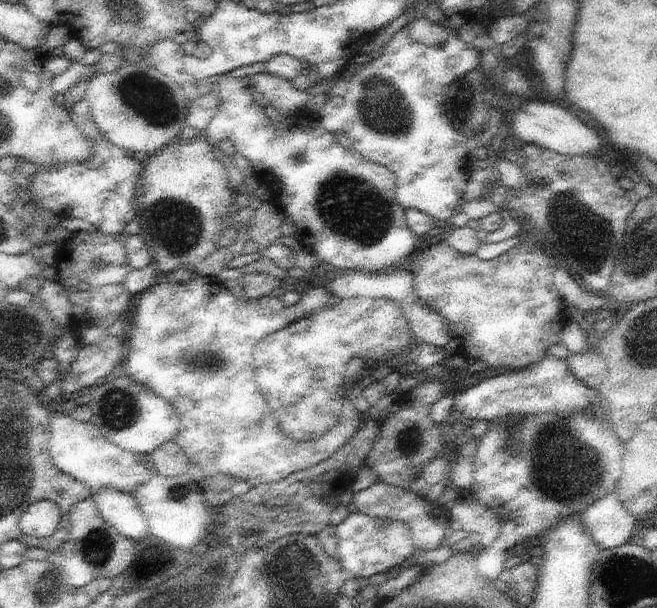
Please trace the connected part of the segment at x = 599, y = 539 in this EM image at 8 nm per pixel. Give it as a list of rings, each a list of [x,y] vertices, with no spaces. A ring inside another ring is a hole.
[[[617,490],[600,500],[594,500],[581,519],[600,550],[618,551],[627,546],[636,539],[634,531],[639,527],[637,518],[620,502]]]

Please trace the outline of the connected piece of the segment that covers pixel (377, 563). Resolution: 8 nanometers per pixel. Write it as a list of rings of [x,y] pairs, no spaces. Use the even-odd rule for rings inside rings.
[[[362,512],[348,515],[336,527],[339,561],[349,576],[370,578],[380,572],[388,572],[405,562],[416,552],[412,530],[404,520],[377,518]]]

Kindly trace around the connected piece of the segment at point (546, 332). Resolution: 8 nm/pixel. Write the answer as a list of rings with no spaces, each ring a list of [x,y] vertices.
[[[446,241],[432,244],[428,250],[412,258],[410,271],[414,278],[414,292],[424,306],[444,316],[454,339],[452,347],[467,359],[480,360],[496,370],[524,370],[545,358],[550,346],[561,343],[565,326],[570,320],[570,310],[554,282],[556,263],[534,244],[520,242],[506,253],[491,260],[458,252]]]

